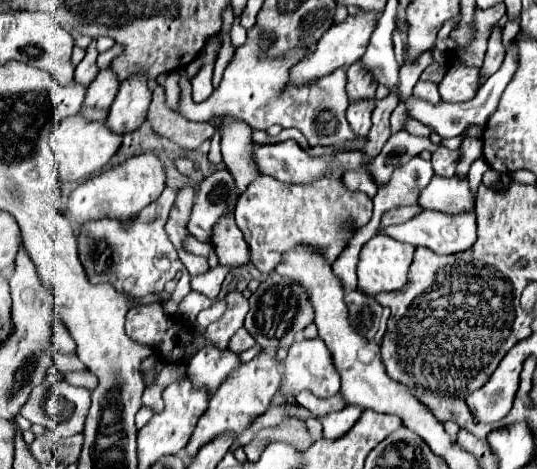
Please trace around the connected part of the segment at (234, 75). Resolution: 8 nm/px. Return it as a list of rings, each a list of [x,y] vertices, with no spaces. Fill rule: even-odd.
[[[249,28],[247,42],[237,48],[233,60],[227,64],[217,92],[213,92],[213,96],[203,104],[191,102],[191,82],[185,69],[181,70],[179,84],[183,92],[179,112],[195,122],[207,122],[211,116],[231,116],[245,122],[253,130],[267,130],[273,124],[279,124],[281,128],[297,128],[303,132],[311,148],[337,146],[347,140],[355,140],[357,136],[345,120],[345,110],[349,106],[345,92],[345,68],[337,68],[315,82],[293,86],[289,82],[289,70],[301,62],[301,58],[311,52],[311,48],[291,48],[285,56],[267,56],[269,46],[269,36],[261,28]]]

